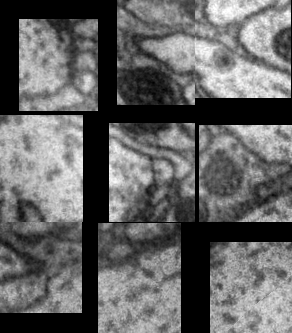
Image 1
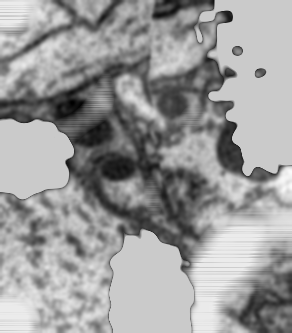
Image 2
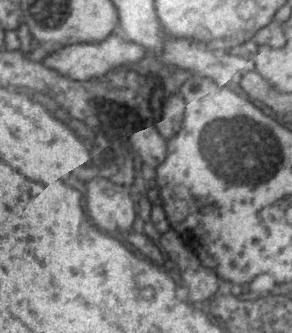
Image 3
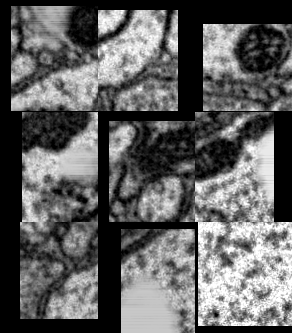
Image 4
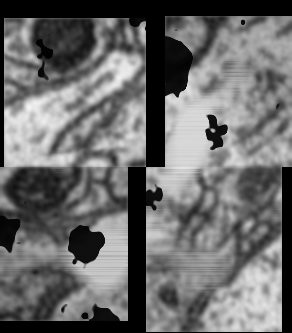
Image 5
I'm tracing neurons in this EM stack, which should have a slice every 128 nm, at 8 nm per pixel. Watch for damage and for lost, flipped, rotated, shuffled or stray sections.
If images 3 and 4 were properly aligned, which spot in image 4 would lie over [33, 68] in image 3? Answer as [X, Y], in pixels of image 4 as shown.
[279, 103]

